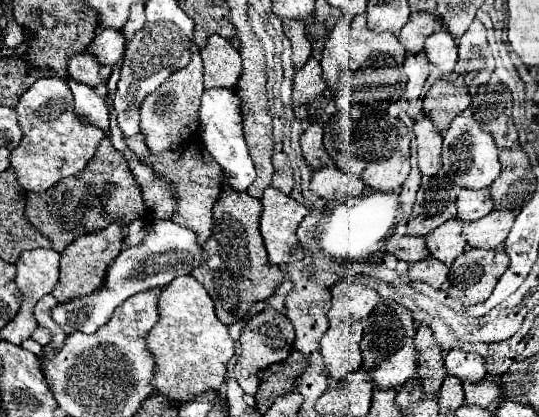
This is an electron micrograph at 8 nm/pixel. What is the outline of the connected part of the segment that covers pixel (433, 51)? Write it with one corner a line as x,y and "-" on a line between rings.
441,26
439,30
435,30
435,34
427,38
425,54
431,64
441,68
443,72
449,72
449,68
455,66
457,60
457,42
451,32

